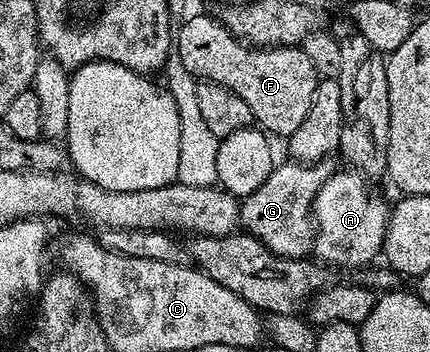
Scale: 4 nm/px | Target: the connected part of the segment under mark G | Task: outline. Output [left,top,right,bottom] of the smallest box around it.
[240,158,335,260]

